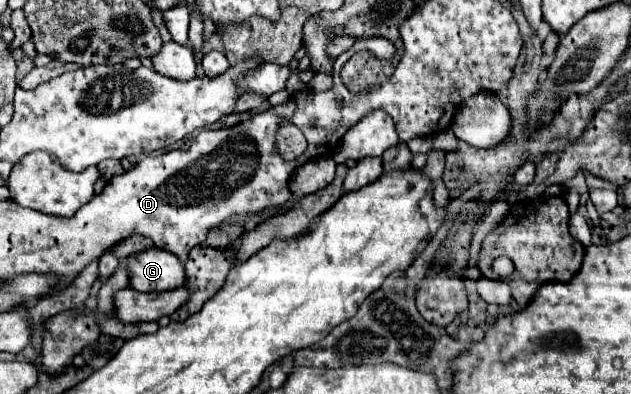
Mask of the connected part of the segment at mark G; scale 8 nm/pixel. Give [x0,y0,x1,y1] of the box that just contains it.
[126,246,184,292]

